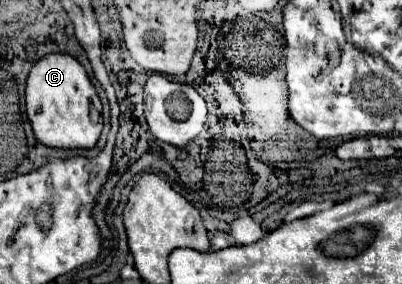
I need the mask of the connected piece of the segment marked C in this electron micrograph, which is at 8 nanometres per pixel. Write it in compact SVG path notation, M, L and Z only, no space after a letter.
M49 52L39 62L35 62L27 76L25 100L27 116L37 140L53 148L93 148L103 130L103 124L95 124L91 118L93 94L95 86L91 84L83 64L75 60L73 54Z

